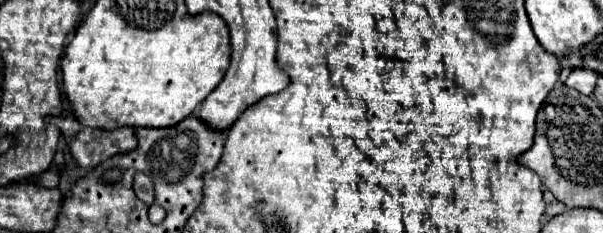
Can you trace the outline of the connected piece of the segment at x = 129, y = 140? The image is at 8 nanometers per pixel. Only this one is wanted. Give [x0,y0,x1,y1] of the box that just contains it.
[53,113,135,167]

